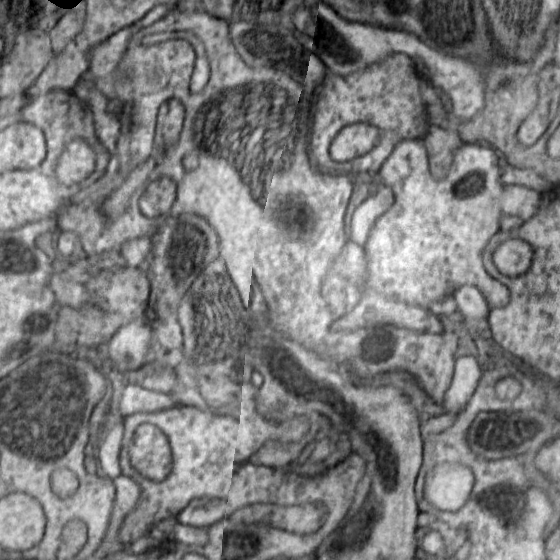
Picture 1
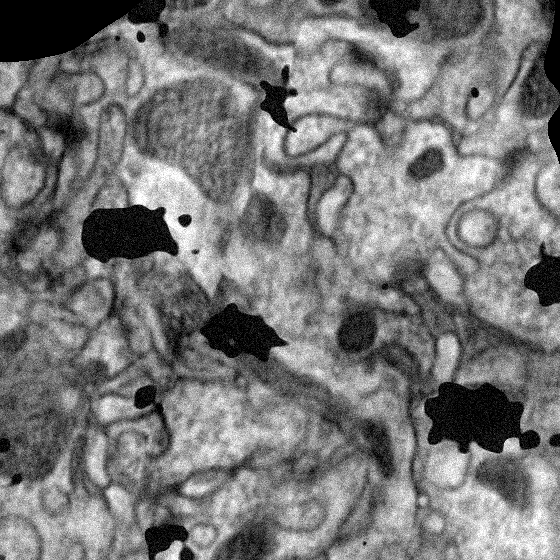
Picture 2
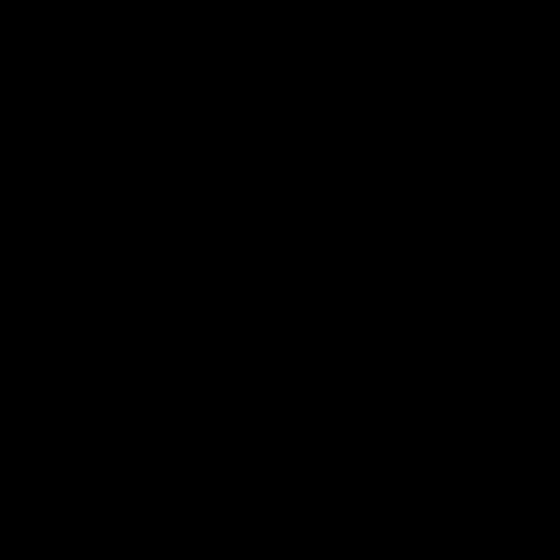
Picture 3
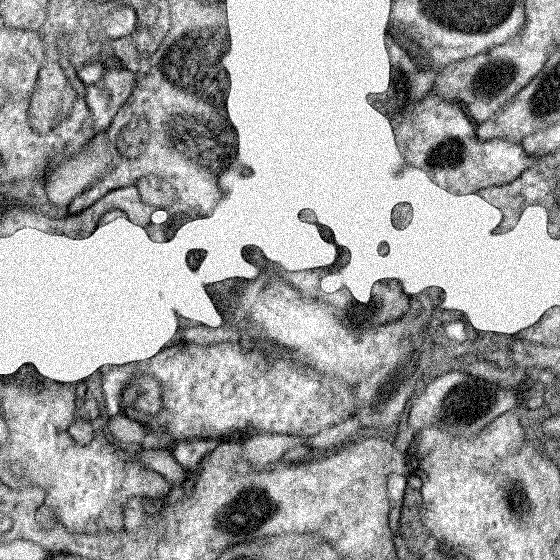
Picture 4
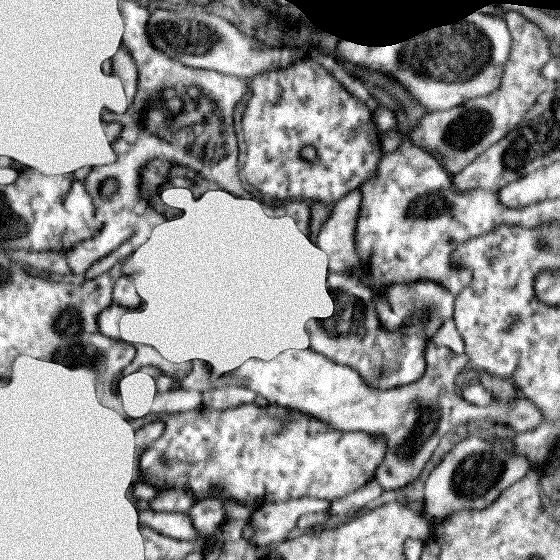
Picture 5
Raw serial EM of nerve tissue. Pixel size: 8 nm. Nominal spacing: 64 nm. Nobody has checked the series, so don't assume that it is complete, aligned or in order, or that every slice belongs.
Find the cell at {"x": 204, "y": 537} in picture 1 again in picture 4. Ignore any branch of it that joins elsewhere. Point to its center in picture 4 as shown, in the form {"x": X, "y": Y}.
{"x": 162, "y": 461}

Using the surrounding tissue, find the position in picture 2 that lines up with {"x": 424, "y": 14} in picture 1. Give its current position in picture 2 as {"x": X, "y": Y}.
{"x": 359, "y": 0}

